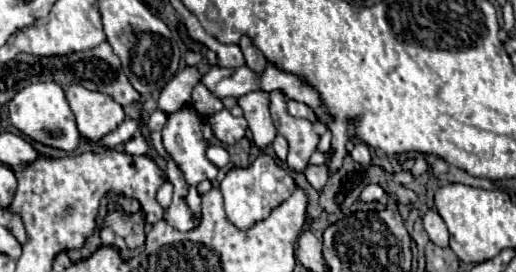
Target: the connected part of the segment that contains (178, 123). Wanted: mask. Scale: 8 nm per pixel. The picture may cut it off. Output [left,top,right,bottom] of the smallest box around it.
[163,107,217,193]

